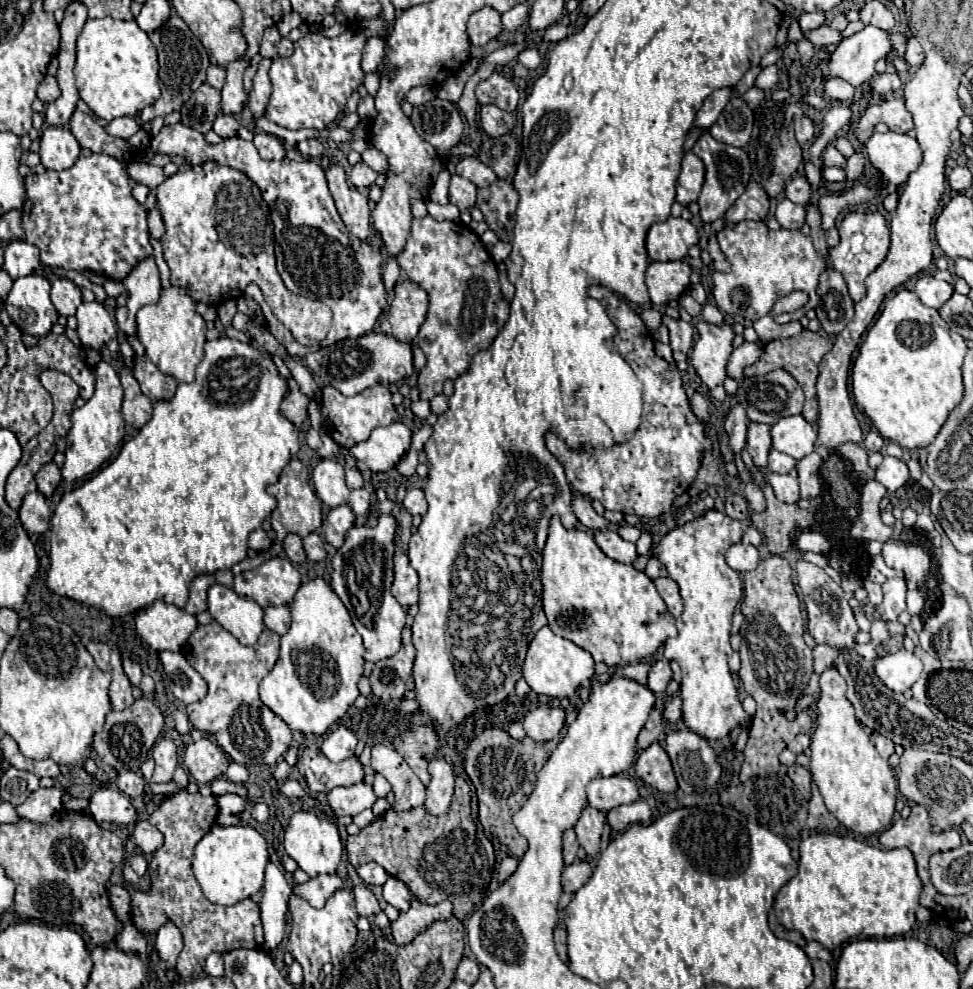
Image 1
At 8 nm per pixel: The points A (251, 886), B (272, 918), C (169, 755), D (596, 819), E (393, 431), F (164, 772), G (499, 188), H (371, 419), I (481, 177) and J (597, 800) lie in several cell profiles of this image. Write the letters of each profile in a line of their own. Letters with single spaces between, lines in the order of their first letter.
A
B
C F
D
E
G
H
I
J

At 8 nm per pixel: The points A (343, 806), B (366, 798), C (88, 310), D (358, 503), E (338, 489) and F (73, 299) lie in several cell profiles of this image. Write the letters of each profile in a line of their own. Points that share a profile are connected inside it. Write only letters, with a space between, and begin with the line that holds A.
A B
C
D
E
F

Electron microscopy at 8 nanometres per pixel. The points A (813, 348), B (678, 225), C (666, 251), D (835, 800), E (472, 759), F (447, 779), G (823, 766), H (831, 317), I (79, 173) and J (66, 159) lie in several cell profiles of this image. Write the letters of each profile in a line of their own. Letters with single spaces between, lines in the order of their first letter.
A
B C
D G
E
F
H
I
J

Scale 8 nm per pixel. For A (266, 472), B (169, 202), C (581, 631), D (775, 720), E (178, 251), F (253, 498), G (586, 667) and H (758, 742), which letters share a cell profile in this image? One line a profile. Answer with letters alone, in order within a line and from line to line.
A F
B E
C
D H
G

